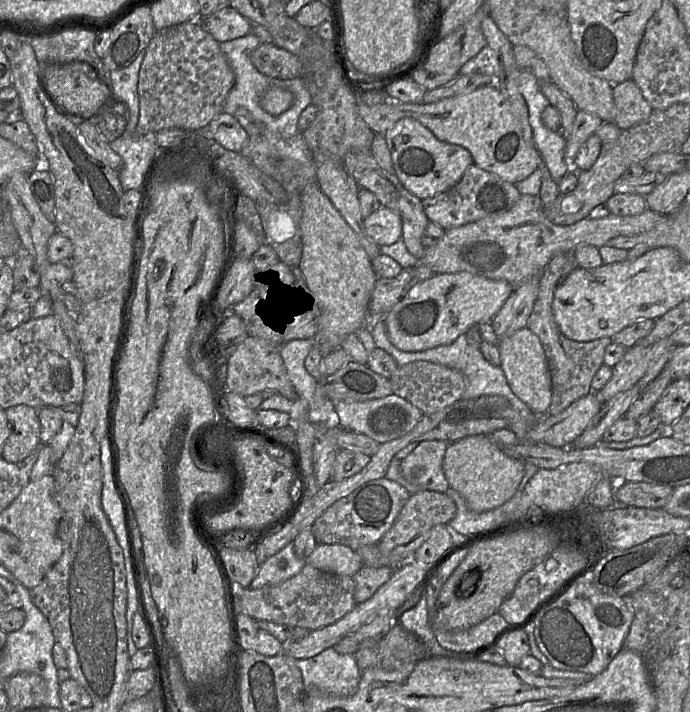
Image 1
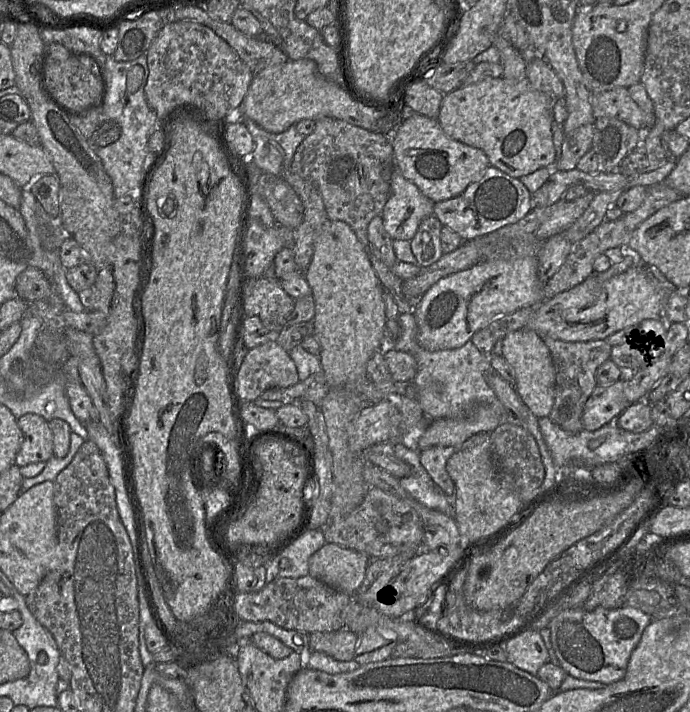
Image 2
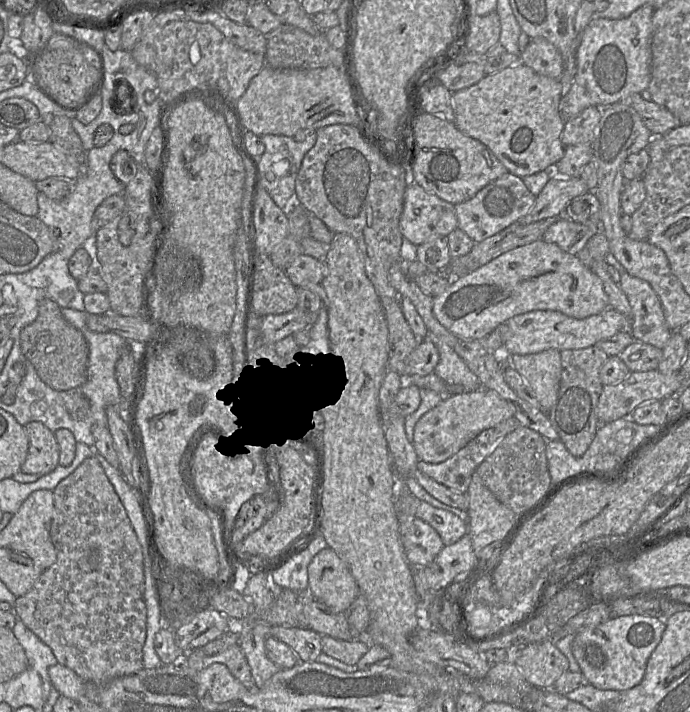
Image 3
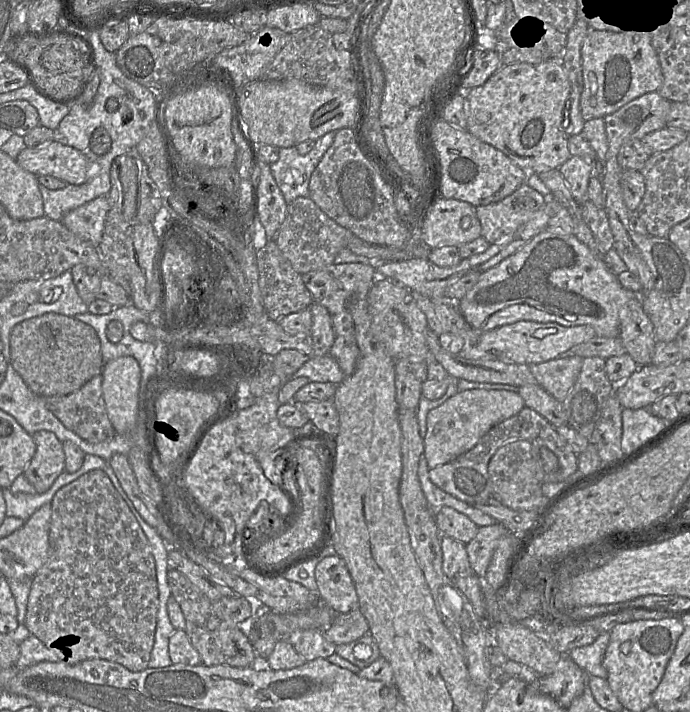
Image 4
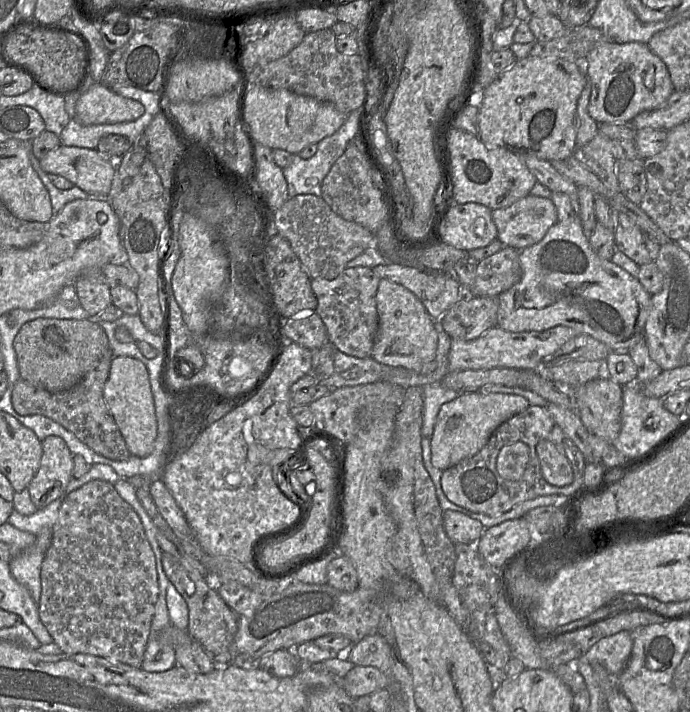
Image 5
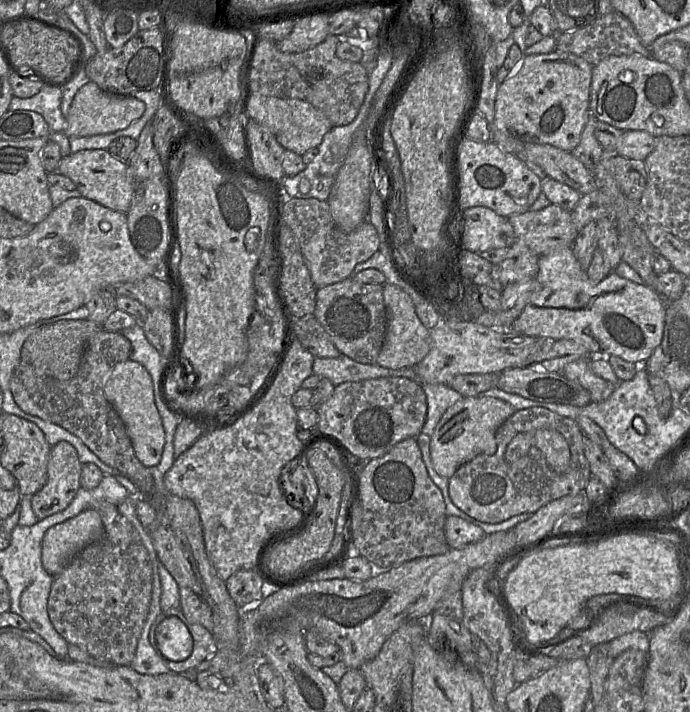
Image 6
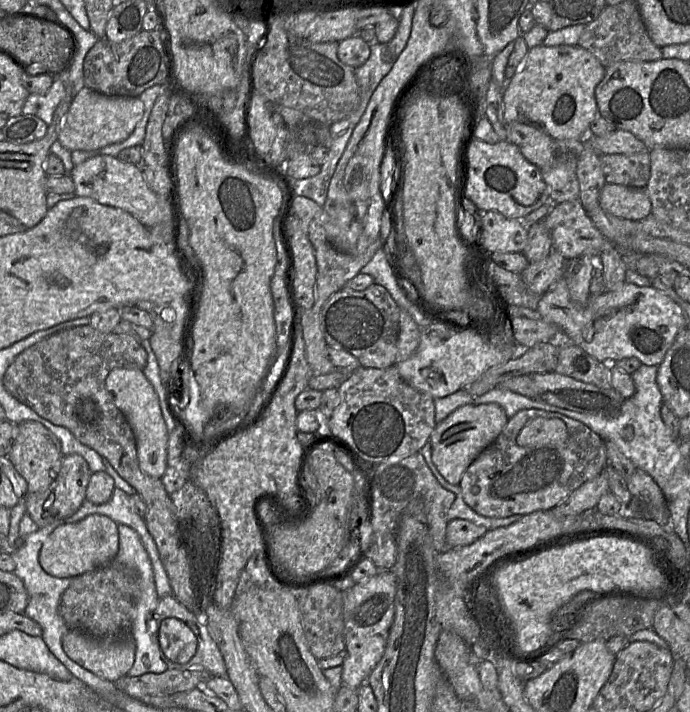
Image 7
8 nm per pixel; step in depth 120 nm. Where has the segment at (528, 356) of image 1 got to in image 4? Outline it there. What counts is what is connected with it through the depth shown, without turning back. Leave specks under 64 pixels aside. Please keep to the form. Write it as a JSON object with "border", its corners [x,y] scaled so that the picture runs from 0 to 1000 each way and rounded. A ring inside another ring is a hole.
{"border":[[[810,501],[770,511],[767,517],[780,539],[814,565],[833,539],[845,513],[845,501]]]}

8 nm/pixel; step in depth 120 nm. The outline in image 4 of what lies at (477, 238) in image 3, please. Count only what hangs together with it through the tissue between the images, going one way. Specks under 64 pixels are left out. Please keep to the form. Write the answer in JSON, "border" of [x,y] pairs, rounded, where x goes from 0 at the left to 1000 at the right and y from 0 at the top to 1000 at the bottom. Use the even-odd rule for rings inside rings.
{"border":[[[758,257],[733,278],[691,289],[688,298],[697,315],[697,331],[714,343],[728,331],[743,327],[770,308],[788,287],[788,277]]]}

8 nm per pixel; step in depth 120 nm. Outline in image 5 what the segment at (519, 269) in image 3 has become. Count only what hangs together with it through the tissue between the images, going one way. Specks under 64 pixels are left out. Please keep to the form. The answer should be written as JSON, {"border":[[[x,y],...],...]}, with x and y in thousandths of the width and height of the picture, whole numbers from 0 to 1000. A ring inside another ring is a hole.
{"border":[[[833,302],[823,309],[813,312],[807,310],[796,320],[784,338],[754,353],[752,367],[757,378],[757,389],[754,395],[745,399],[739,406],[722,414],[722,459],[741,466],[761,466],[790,465],[810,456],[822,458],[835,463],[839,469],[851,469],[861,473],[862,476],[878,483],[886,492],[888,492],[888,494],[893,496],[910,496],[910,493],[919,485],[922,485],[928,478],[933,476],[935,454],[945,431],[945,414],[935,407],[923,390],[913,386],[896,372],[890,371],[886,365],[874,364],[864,357],[857,347],[854,336],[845,327],[839,303]]]}

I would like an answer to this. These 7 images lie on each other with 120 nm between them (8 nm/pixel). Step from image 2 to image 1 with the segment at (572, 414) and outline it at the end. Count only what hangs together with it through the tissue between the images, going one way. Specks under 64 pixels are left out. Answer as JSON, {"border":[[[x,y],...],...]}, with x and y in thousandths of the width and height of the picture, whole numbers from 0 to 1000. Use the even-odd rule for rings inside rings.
{"border":[[[823,354],[804,357],[793,369],[783,390],[781,412],[765,448],[765,459],[783,476],[800,535],[800,563],[793,583],[806,583],[823,573],[829,566],[857,551],[857,537],[864,521],[874,511],[878,487],[886,483],[886,473],[839,480],[822,475],[806,454],[800,424],[803,409],[812,397],[814,376],[822,367]]]}

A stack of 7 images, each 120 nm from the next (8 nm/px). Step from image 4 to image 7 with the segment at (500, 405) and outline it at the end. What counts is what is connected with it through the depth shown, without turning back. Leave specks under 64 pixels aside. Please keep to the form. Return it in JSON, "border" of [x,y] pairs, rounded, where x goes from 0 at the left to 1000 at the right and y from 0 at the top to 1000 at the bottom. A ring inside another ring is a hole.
{"border":[[[717,566],[677,567],[632,596],[625,612],[626,647],[636,664],[655,681],[665,681],[671,664],[694,638],[723,612],[736,591],[728,572]]]}

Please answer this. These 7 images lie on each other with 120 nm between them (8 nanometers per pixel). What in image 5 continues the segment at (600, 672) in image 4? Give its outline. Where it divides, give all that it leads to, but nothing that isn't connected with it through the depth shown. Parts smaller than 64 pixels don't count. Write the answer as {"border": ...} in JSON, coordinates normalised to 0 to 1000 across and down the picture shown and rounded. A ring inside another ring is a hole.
{"border":[[[900,886],[872,896],[838,926],[842,930],[871,931],[888,949],[897,949],[910,930],[917,897],[914,886]]]}

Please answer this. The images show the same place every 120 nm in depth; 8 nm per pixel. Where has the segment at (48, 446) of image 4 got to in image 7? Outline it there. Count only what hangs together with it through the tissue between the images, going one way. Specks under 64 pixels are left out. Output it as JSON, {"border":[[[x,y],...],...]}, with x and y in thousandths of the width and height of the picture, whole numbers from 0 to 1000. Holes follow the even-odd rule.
{"border":[[[113,638],[96,639],[90,645],[87,660],[78,676],[65,690],[39,692],[36,697],[38,721],[55,737],[65,740],[78,732],[109,722],[125,701],[125,687],[133,662],[125,646]]]}

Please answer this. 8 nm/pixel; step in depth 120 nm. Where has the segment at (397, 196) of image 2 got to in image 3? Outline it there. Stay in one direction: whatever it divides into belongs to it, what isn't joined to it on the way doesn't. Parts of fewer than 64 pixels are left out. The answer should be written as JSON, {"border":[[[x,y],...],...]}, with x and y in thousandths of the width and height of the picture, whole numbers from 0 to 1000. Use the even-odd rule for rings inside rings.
{"border":[[[603,256],[590,261],[578,308],[584,333],[607,346],[623,333],[649,331],[662,320],[658,287],[619,270]]]}

